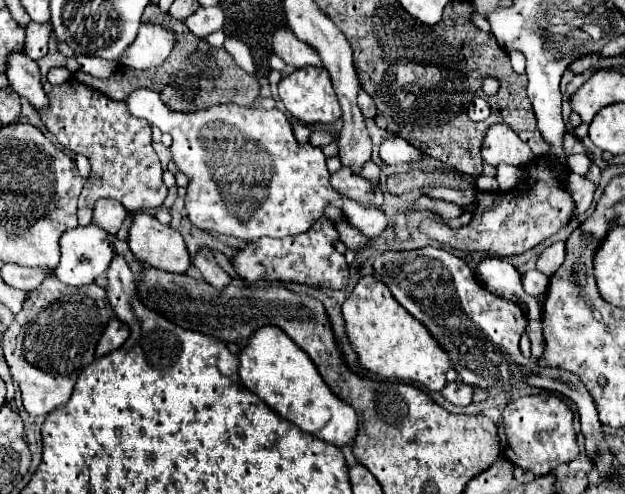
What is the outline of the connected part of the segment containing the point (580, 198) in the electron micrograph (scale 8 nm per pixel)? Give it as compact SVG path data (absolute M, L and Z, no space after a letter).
M571 173L569 175L569 181L567 181L567 191L571 193L571 197L575 199L577 203L577 209L575 209L575 215L573 217L579 217L581 213L585 213L591 203L593 203L593 195L595 195L595 183L583 175L577 175L577 173Z

